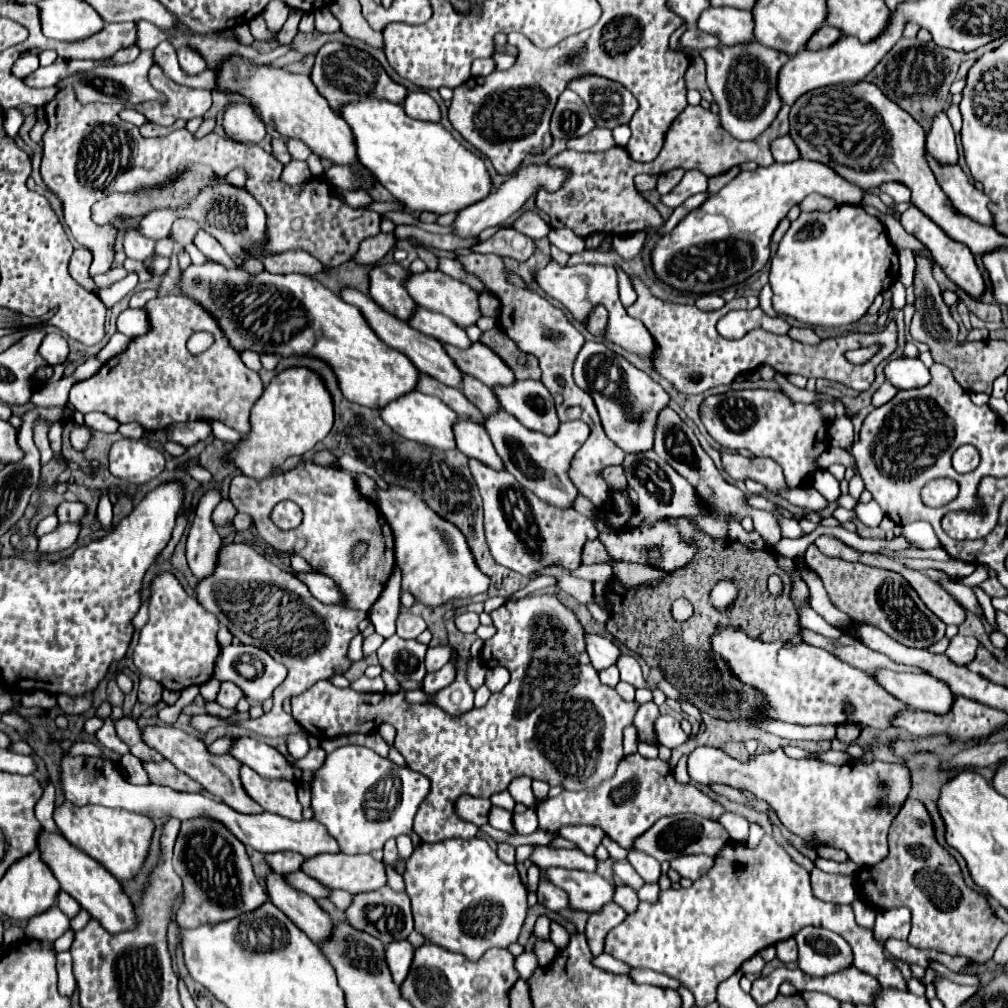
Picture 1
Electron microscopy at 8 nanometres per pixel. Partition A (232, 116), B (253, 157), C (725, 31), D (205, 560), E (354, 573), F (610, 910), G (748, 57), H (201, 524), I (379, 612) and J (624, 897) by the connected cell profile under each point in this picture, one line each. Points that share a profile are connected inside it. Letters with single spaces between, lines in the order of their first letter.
A
B
C
D H
E
F
G
I
J

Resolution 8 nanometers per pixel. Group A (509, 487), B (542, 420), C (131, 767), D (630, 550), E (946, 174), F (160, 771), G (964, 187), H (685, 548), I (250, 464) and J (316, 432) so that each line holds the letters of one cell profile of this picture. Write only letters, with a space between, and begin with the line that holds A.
A
B
C
D H
E G
F
I J

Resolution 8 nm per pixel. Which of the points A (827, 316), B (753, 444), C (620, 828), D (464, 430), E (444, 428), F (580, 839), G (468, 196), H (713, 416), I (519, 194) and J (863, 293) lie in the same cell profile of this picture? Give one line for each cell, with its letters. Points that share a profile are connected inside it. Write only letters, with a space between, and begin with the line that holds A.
A J
B H
C
D
E
F
G
I

